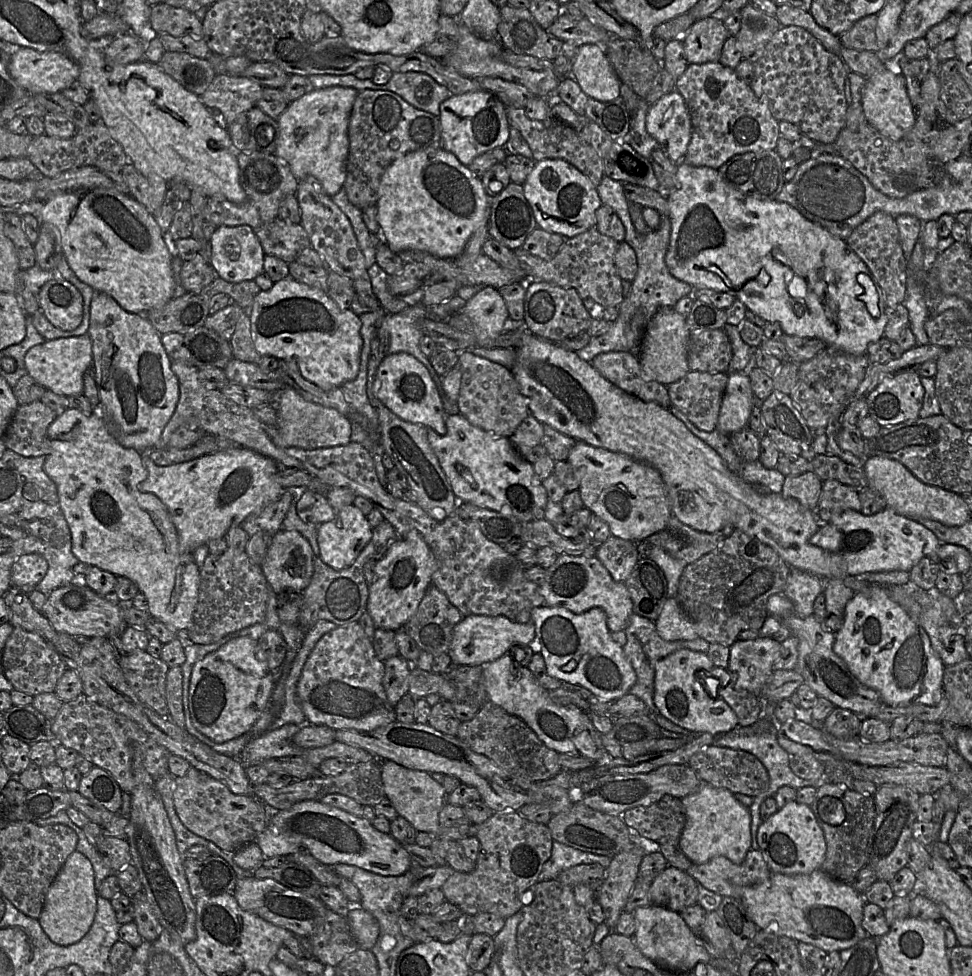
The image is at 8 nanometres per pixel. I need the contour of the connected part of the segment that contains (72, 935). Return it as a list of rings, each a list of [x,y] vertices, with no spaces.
[[[80,852],[69,855],[52,882],[38,918],[39,924],[49,939],[61,946],[80,941],[93,924],[97,911],[98,893],[94,885],[94,870],[91,862]]]

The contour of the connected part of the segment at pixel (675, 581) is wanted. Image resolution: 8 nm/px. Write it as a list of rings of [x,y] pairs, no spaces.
[[[658,533],[652,534],[647,539],[650,544],[648,557],[655,561],[663,570],[668,585],[668,598],[676,598],[678,595],[679,580],[687,563],[676,559],[658,545]]]

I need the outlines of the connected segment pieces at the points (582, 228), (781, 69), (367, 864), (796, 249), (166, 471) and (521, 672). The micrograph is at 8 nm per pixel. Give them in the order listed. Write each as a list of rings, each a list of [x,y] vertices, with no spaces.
[[[561,159],[536,162],[522,186],[538,228],[559,234],[565,239],[595,228],[596,210],[602,206],[597,188],[570,163]]]
[[[782,26],[767,44],[763,55],[754,63],[754,79],[750,87],[755,95],[768,104],[772,116],[786,121],[811,140],[821,144],[832,144],[844,128],[847,114],[844,83],[848,68],[840,56],[826,50],[808,31],[798,26]]]
[[[315,800],[300,801],[289,809],[272,812],[255,843],[266,858],[307,849],[325,865],[346,864],[385,877],[403,875],[414,866],[403,845],[390,834],[380,832],[362,817]]]
[[[683,161],[677,164],[675,189],[668,195],[670,220],[670,240],[665,263],[669,272],[678,280],[686,282],[694,288],[708,288],[718,292],[728,292],[735,296],[750,309],[757,313],[768,323],[780,325],[784,334],[803,338],[818,338],[828,347],[854,354],[865,354],[867,347],[884,337],[884,328],[887,323],[886,313],[882,313],[879,305],[879,295],[876,290],[873,276],[866,264],[847,245],[846,241],[830,234],[820,225],[807,220],[795,208],[787,203],[777,200],[763,200],[744,195],[730,187],[722,179],[718,170],[709,167],[697,167]]]
[[[244,447],[163,467],[155,465],[147,455],[141,458],[147,478],[139,484],[139,491],[155,495],[166,507],[184,552],[191,553],[210,540],[224,538],[229,529],[239,526],[249,515],[260,513],[285,491],[277,482],[281,468],[266,456]]]
[[[510,653],[483,666],[483,685],[487,699],[523,720],[548,748],[558,753],[580,754],[596,763],[608,759],[602,734],[592,724],[589,714],[577,707],[555,704],[530,670],[519,664]]]

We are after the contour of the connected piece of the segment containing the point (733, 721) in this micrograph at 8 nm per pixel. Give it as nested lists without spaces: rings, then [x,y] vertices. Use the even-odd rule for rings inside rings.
[[[679,649],[657,661],[654,679],[654,704],[657,713],[692,733],[718,736],[739,727],[738,717],[722,698],[708,693],[707,672],[715,665],[704,652]]]

